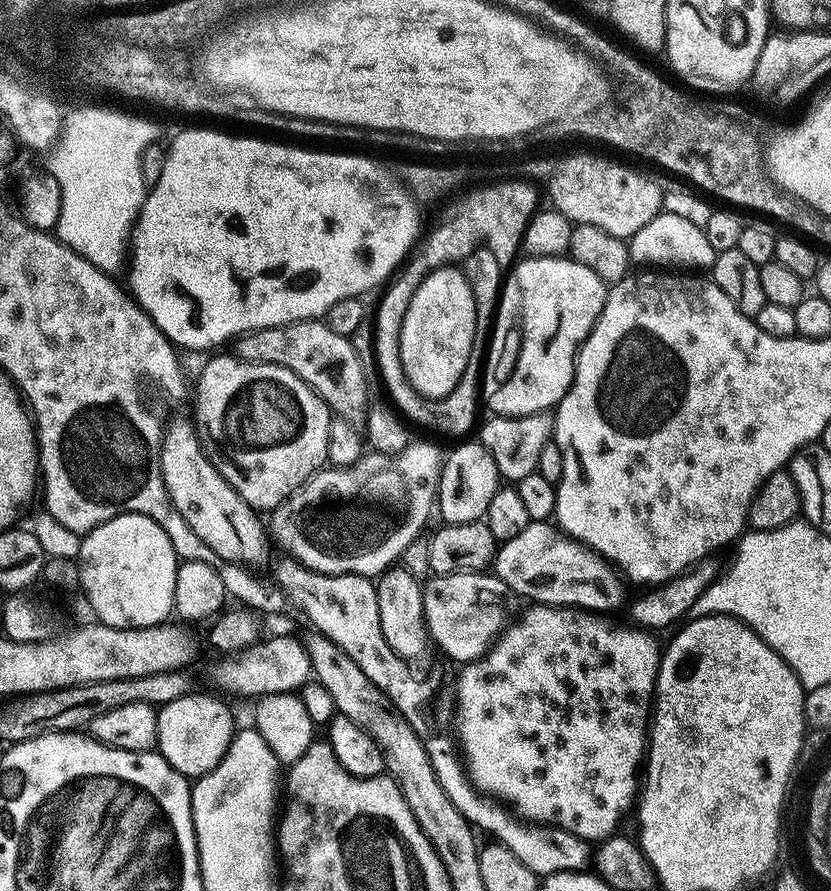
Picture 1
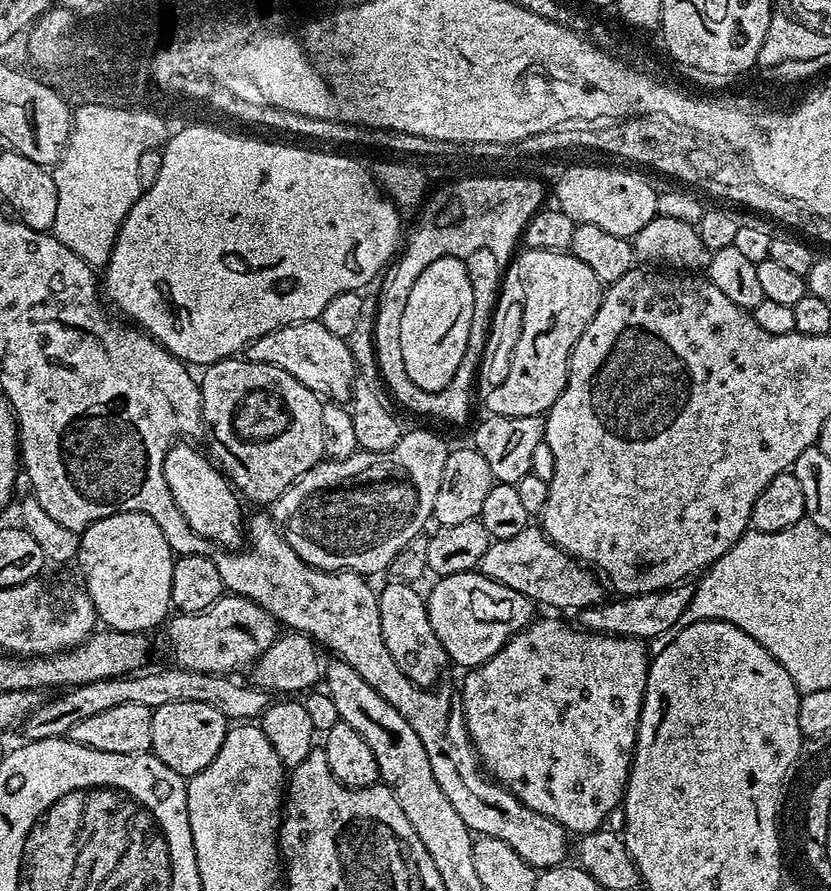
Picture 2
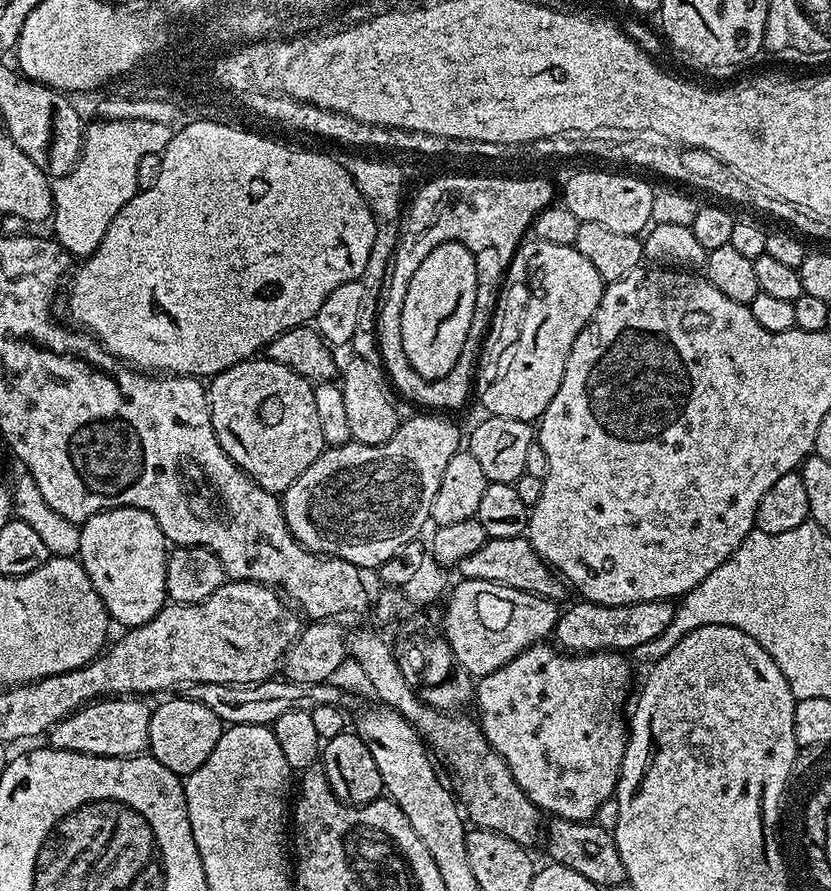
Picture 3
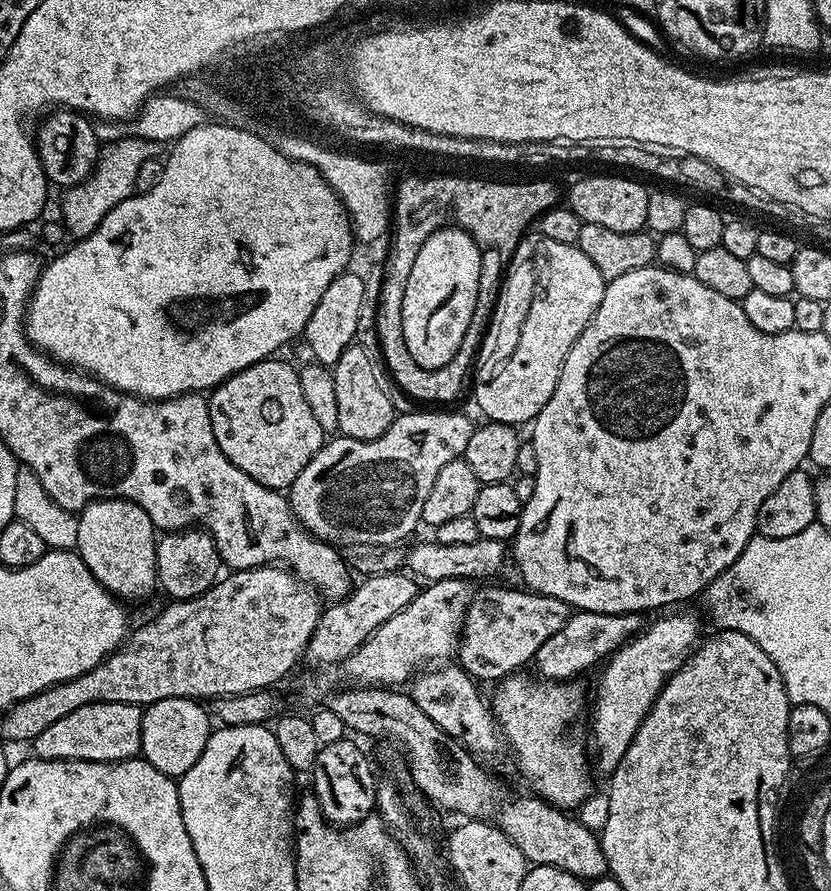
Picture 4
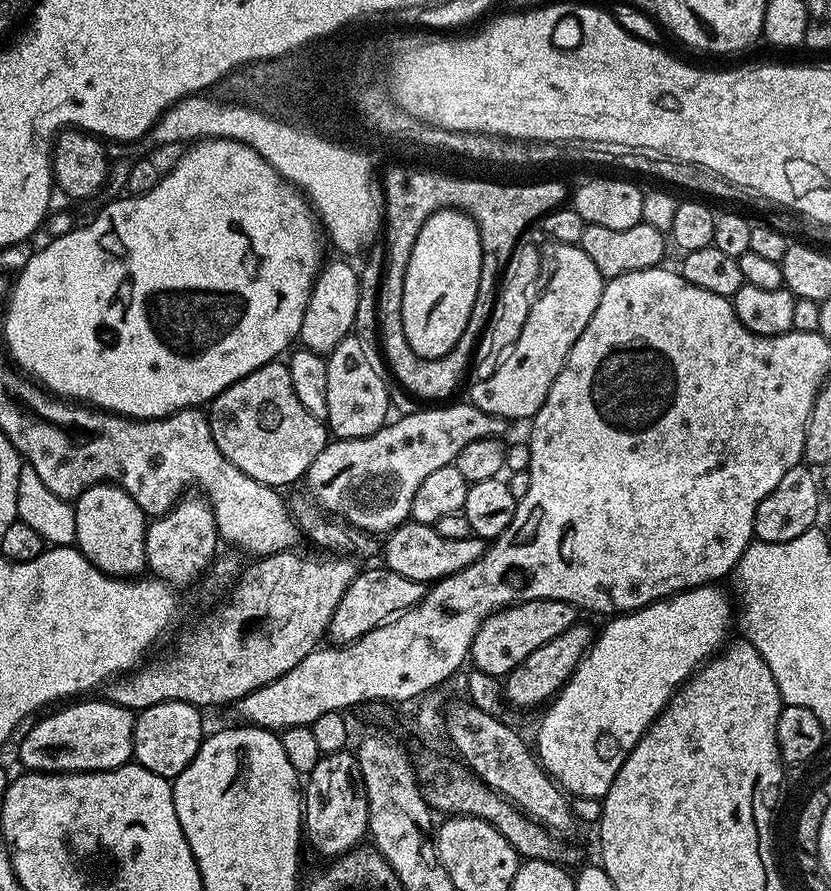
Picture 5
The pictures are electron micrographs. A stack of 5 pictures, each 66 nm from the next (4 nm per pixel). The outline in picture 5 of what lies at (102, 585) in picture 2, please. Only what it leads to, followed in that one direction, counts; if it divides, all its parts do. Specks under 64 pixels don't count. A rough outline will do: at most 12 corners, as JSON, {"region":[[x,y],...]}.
{"region":[[115,483],[76,497],[75,547],[107,576],[145,571],[149,521]]}

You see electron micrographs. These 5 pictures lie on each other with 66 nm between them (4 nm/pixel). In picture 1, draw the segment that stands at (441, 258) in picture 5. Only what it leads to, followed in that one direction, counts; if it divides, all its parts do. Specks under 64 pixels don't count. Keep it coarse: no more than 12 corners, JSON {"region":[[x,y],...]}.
{"region":[[456,266],[406,305],[402,370],[419,396],[458,386],[476,299]]}

